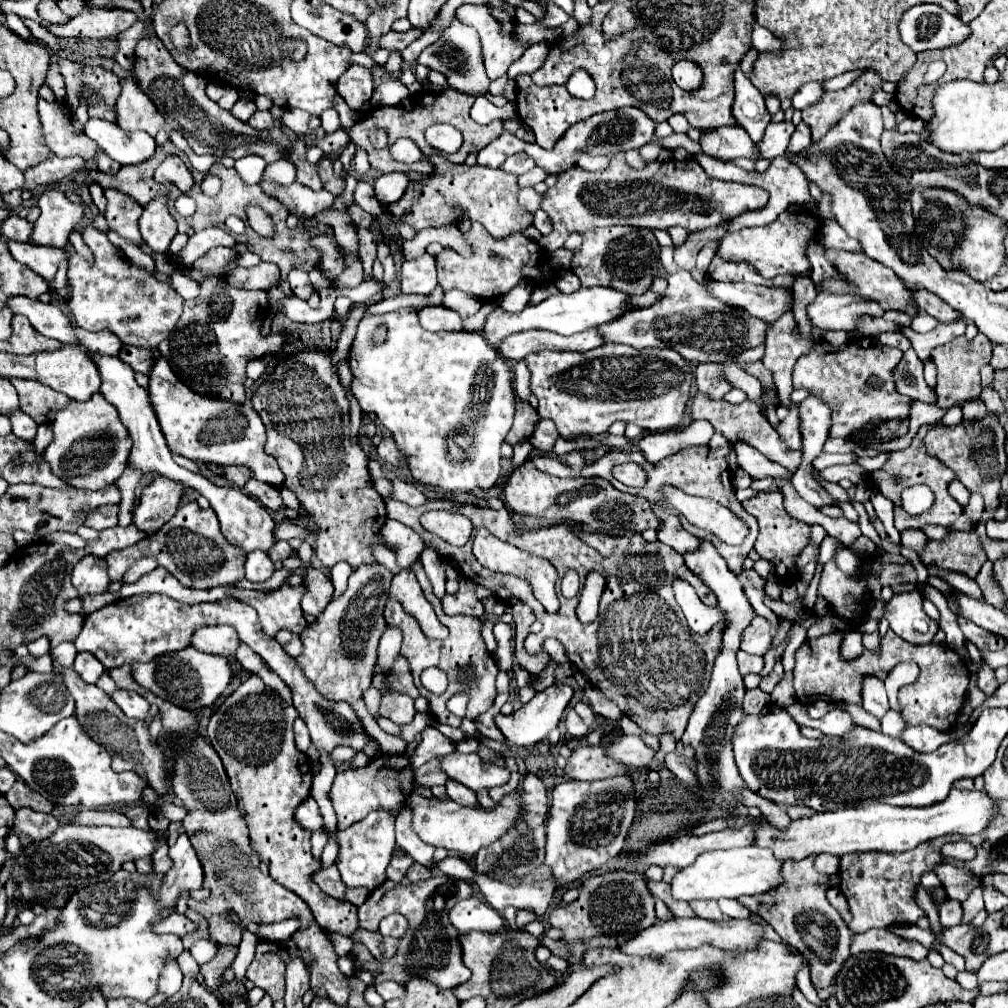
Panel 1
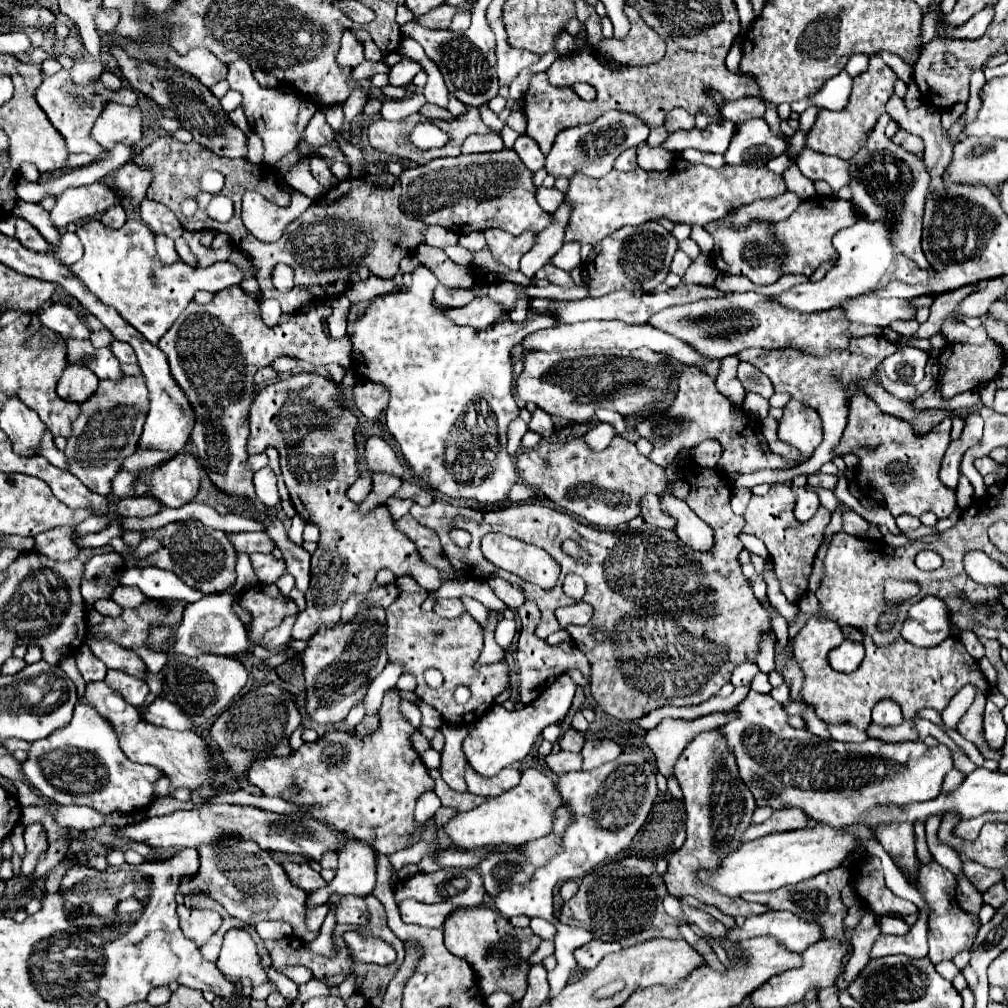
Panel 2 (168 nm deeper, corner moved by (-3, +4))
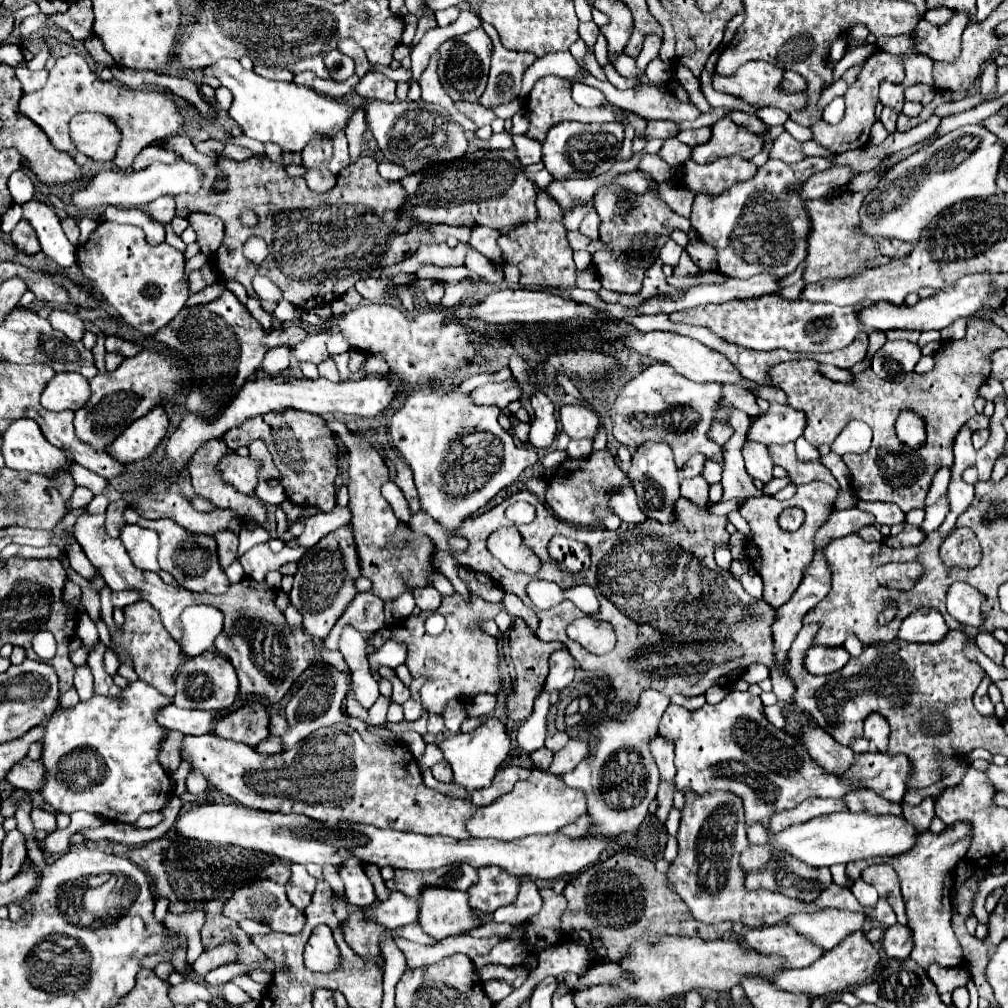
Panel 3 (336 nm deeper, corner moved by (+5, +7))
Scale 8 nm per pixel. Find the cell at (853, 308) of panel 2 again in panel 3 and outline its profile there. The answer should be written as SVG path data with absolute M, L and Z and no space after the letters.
M976 273L976 275L970 275L970 277L962 277L956 285L950 285L942 291L936 291L928 299L920 299L912 307L906 305L906 303L894 305L890 301L880 301L880 303L872 303L872 305L864 307L858 313L858 317L868 331L876 331L876 329L878 331L888 331L888 329L918 329L918 331L944 329L958 317L966 317L966 315L976 313L978 309L998 307L1000 303L1004 303L1004 299L988 299L988 295L996 291L996 289L990 287L990 281L992 281L992 275Z

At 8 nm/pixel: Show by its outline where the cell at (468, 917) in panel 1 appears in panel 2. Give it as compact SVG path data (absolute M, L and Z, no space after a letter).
M412 898L404 902L396 902L398 912L406 924L416 924L416 926L428 926L428 928L440 928L452 910L456 906L452 902L440 902L440 904L422 904Z

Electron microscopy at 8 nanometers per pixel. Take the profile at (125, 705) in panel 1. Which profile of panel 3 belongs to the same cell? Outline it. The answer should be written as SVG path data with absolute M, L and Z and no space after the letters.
M166 705L160 707L154 713L154 719L158 725L166 729L180 731L184 735L204 735L212 731L214 721L220 717L220 713L210 713L210 711L196 711L196 709L178 709L176 705Z

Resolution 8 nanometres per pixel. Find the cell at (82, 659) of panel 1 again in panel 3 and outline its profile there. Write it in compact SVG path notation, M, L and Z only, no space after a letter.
M80 665L76 667L76 675L74 675L74 687L80 695L80 699L90 699L94 695L92 691L92 673L90 673L90 667L88 665Z

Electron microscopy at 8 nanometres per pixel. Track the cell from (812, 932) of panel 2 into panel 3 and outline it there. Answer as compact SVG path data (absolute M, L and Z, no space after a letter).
M822 909L816 913L788 915L784 923L796 929L796 933L802 935L806 941L828 951L852 931L862 929L864 917L864 913L852 913L844 909Z

